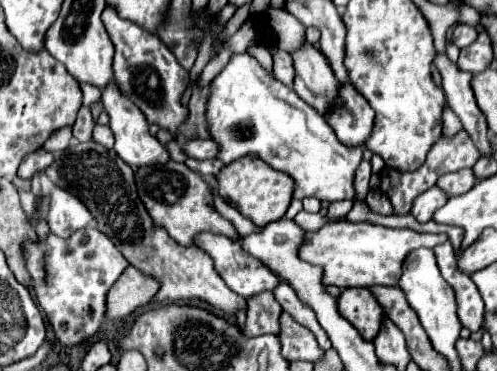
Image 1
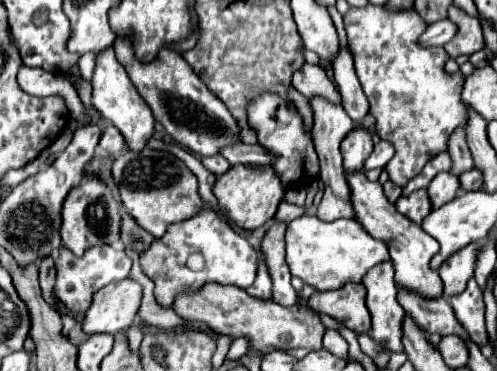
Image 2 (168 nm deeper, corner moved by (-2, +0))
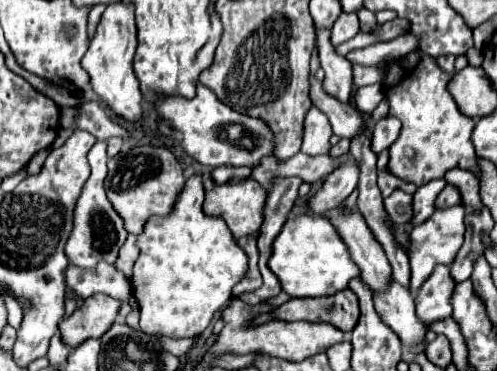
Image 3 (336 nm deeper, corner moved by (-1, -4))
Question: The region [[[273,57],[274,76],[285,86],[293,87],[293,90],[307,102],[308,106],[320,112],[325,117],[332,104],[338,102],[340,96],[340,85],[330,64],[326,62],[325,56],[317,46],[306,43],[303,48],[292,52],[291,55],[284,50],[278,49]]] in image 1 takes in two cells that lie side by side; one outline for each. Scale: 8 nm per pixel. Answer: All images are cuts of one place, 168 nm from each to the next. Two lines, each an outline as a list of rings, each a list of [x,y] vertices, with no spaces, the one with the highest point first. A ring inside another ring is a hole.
[[[306,43],[292,52],[295,67],[293,90],[308,106],[325,117],[332,104],[338,102],[340,85],[330,64],[317,46]]]
[[[278,49],[273,57],[274,76],[279,82],[285,83],[285,86],[292,87],[295,78],[295,67],[292,56],[284,50]]]

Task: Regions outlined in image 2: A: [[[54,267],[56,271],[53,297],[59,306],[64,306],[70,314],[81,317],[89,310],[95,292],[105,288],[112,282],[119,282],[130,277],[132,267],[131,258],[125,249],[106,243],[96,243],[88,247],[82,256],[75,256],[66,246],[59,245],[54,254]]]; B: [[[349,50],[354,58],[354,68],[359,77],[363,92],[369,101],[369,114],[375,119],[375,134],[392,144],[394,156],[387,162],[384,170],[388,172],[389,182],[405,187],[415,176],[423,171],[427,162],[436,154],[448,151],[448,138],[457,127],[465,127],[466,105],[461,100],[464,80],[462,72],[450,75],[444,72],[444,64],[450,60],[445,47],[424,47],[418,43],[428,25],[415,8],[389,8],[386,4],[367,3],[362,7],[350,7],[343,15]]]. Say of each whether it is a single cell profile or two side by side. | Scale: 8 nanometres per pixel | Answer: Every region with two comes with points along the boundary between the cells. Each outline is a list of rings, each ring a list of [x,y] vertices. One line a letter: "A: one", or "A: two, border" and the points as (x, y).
A: one
B: one

